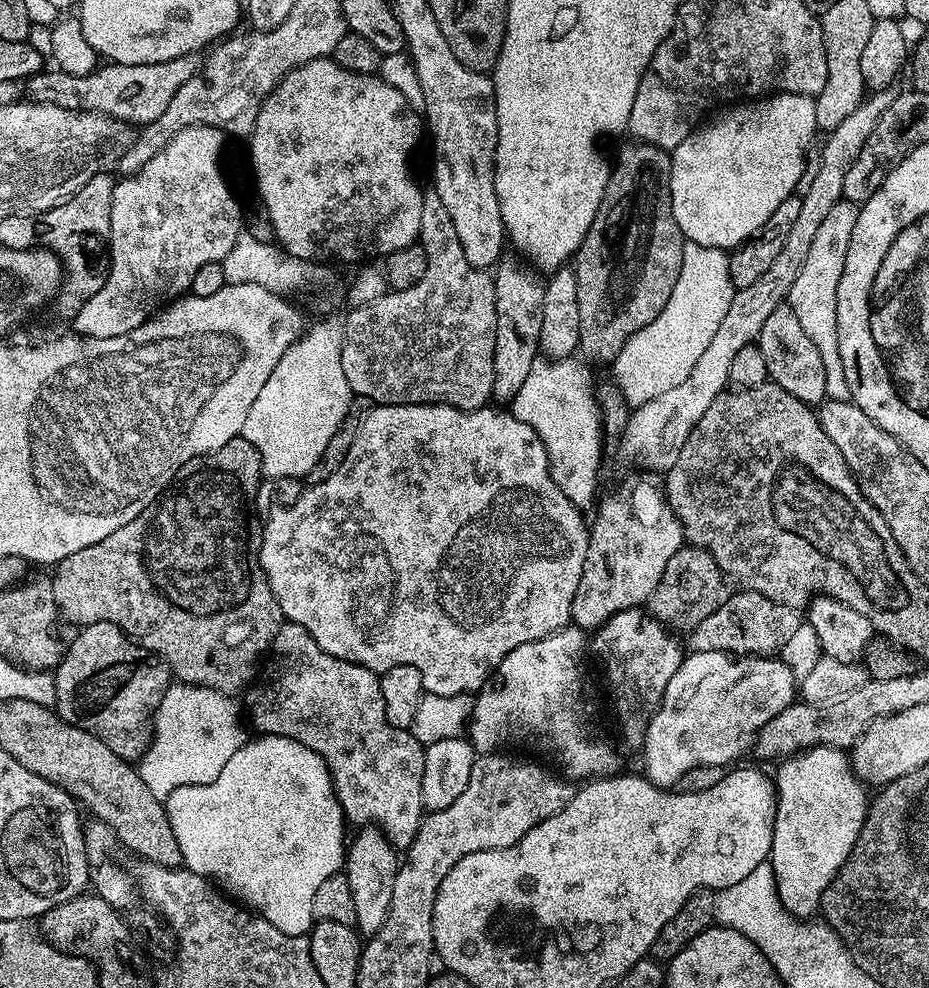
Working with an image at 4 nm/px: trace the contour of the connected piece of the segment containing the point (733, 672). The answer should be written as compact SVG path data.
M689 651L648 723L643 775L654 787L668 790L679 785L682 774L694 766L731 765L731 760L749 751L754 734L797 696L798 681L783 659Z

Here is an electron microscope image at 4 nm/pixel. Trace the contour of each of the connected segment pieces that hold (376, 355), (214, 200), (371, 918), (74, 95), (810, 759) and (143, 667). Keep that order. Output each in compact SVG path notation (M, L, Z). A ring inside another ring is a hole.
M435 190L424 192L422 198L422 226L418 241L426 252L426 274L422 274L419 282L414 282L406 290L391 290L384 293L369 304L357 304L351 309L348 317L343 317L344 333L342 334L342 374L346 374L346 382L358 396L370 398L373 405L382 404L449 404L463 412L485 407L492 400L494 384L494 334L496 333L496 282L485 269L470 266L466 262L466 254L462 251L462 242L458 242L458 233L454 231L454 222L450 222L450 213L442 206L442 198L438 198Z
M195 124L174 134L172 141L162 150L158 150L158 154L154 154L154 158L150 158L150 162L146 162L146 166L142 166L142 170L138 170L132 176L124 176L116 180L116 189L112 195L112 205L110 206L112 239L110 241L108 278L104 281L102 290L98 290L98 294L94 294L94 298L90 298L90 302L86 302L86 306L82 306L82 310L78 310L78 314L71 317L70 324L76 327L73 328L75 335L89 336L90 338L114 338L134 330L161 306L183 297L191 289L194 274L198 274L198 269L201 266L219 264L224 261L226 254L230 254L230 250L234 250L234 242L242 234L242 200L236 197L236 192L232 189L227 174L224 173L224 140L226 141L226 134L220 128L209 124Z
M364 826L356 837L351 837L346 848L342 875L350 882L350 894L354 897L355 929L361 937L376 933L386 922L390 910L390 897L394 894L394 878L398 867L398 852L388 837L375 826Z
M197 53L158 64L120 65L105 63L90 74L66 74L59 70L41 70L27 77L28 92L36 102L62 102L66 110L97 112L133 126L154 122L170 106L178 87L190 80L201 66Z
M815 747L797 752L795 755L783 757L776 765L776 776L774 772L774 783L776 786L776 817L774 818L774 836L772 838L772 854L770 863L772 873L776 879L776 892L780 895L782 906L791 912L797 918L812 918L817 915L820 900L824 896L824 891L832 884L832 879L840 873L841 866L848 861L848 856L854 850L856 839L860 837L860 831L864 825L864 819L868 816L868 807L870 805L870 792L863 780L852 770L849 757L845 755L839 747Z
M110 622L86 624L77 632L80 633L71 637L62 662L54 670L56 678L54 711L67 724L78 726L86 730L86 734L94 734L94 738L106 742L106 746L110 746L110 750L114 750L118 758L129 762L139 761L152 744L156 714L160 711L160 703L170 683L168 665Z

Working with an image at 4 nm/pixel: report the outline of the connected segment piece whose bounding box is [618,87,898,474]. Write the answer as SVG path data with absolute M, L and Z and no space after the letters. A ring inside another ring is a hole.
M895 87L881 88L873 91L854 110L854 114L842 122L842 126L831 129L827 133L828 141L820 152L820 165L816 173L807 181L803 189L800 201L802 210L798 210L798 219L794 221L790 234L786 234L786 242L782 242L782 250L774 257L774 263L762 278L757 278L751 286L737 288L733 294L733 301L722 319L722 324L710 338L710 346L702 350L702 358L694 362L694 370L678 386L670 386L666 394L658 394L658 398L650 398L650 402L642 402L631 409L628 424L619 437L620 452L636 464L637 469L647 470L652 474L664 474L674 462L678 462L678 454L682 454L682 446L686 446L686 438L690 436L690 430L698 424L698 418L706 414L710 408L710 402L718 398L729 387L730 365L734 363L734 357L742 346L753 343L759 337L762 326L766 326L766 318L774 314L779 304L785 303L788 298L790 286L794 286L794 278L802 270L802 262L806 262L806 254L810 254L810 242L814 242L814 234L818 234L818 226L822 226L826 214L834 210L836 204L841 203L844 195L844 179L854 166L854 158L862 154L862 146L866 146L866 138L878 126L878 118L886 114L890 102L898 95Z

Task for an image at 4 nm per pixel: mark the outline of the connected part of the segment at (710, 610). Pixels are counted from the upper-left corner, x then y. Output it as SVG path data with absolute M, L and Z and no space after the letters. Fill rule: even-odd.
M685 546L670 558L670 562L666 562L666 570L662 570L662 578L646 608L665 628L688 634L698 626L698 622L702 622L702 618L710 618L710 614L714 614L729 595L729 581L711 554L701 548Z

